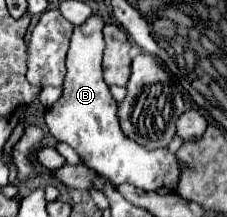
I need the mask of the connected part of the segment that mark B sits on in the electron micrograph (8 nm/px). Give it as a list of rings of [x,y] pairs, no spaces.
[[[91,16],[85,24],[77,26],[71,38],[71,48],[67,52],[67,76],[65,76],[65,84],[63,84],[63,96],[45,112],[45,126],[51,132],[51,136],[59,142],[69,144],[79,156],[83,156],[85,164],[97,172],[101,172],[103,176],[107,176],[113,184],[133,184],[141,190],[153,190],[159,194],[169,194],[175,192],[173,188],[179,182],[179,164],[175,154],[171,154],[167,148],[163,150],[145,150],[139,144],[135,144],[133,140],[125,138],[121,128],[119,128],[119,120],[117,120],[117,108],[115,108],[115,100],[109,92],[109,86],[103,80],[103,72],[101,72],[101,56],[103,56],[103,20],[101,16]]]

